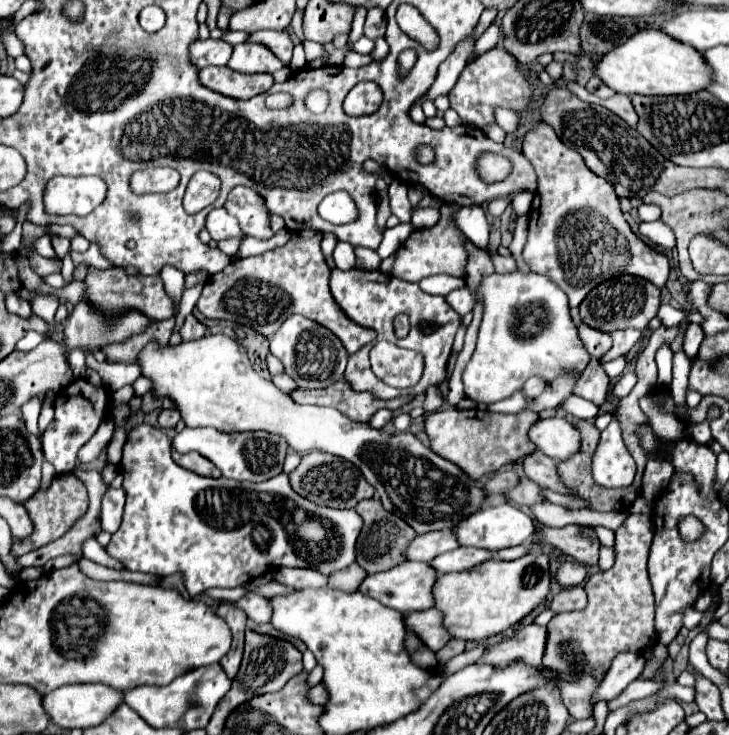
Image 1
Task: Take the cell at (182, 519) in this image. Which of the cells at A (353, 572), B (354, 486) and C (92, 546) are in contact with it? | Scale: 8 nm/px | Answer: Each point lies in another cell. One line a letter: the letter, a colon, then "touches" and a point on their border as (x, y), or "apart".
A: touches (341, 569)
B: touches (313, 501)
C: touches (114, 557)

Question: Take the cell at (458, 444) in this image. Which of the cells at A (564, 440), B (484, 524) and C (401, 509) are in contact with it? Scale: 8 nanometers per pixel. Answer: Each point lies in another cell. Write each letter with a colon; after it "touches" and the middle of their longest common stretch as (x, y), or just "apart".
A: touches (528, 432)
B: apart
C: touches (454, 463)

